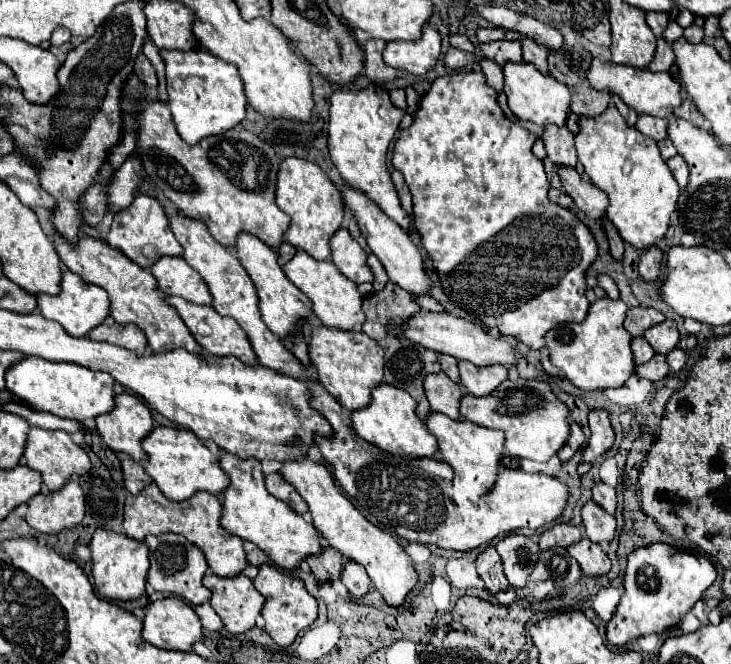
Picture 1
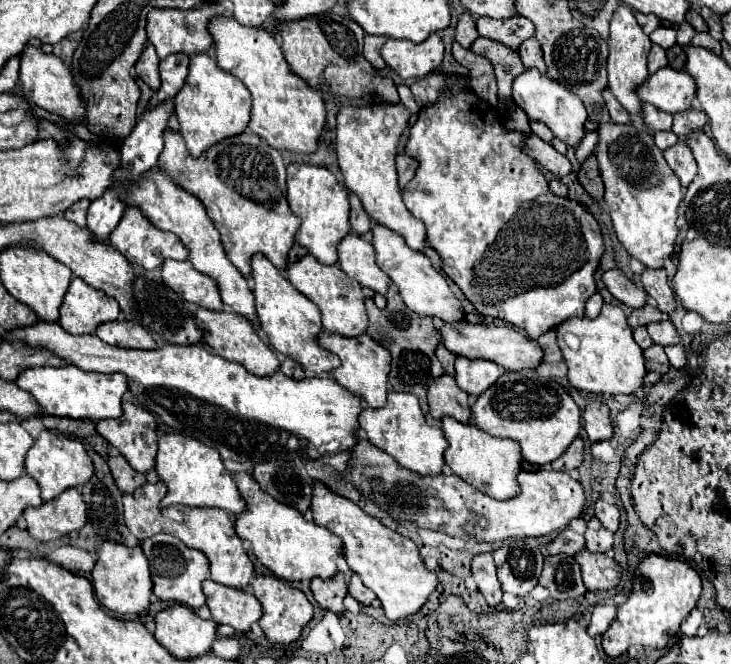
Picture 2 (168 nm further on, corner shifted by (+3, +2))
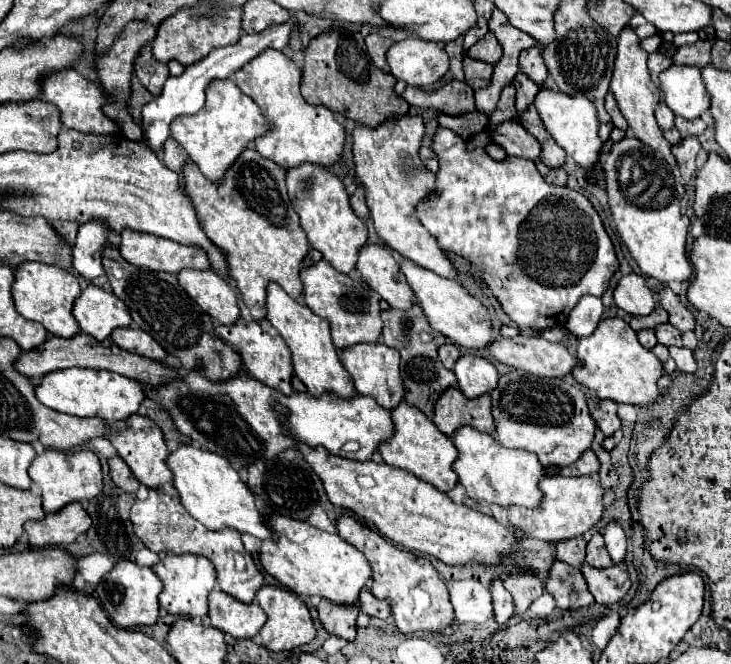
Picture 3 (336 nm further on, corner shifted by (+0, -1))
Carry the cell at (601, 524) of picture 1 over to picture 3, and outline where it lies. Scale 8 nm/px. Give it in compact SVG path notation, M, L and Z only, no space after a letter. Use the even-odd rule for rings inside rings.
M595 533L595 535L591 537L591 541L587 543L587 559L585 559L585 561L587 561L589 565L593 565L593 567L599 567L599 569L613 565L611 555L609 555L605 543L603 543L603 535L601 535L601 533Z

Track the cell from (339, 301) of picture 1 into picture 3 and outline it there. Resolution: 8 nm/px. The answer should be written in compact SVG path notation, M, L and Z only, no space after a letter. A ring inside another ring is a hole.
M321 259L319 263L315 263L307 269L301 269L301 281L303 281L301 297L303 297L305 305L315 315L319 315L331 323L331 337L333 337L333 343L337 349L351 347L355 343L371 343L371 341L379 339L381 327L383 327L383 321L379 317L381 297L373 289L353 281L345 273L335 271L325 259Z

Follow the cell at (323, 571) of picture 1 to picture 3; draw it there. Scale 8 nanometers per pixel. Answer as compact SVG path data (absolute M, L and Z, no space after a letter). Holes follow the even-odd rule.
M321 599L321 603L317 605L319 611L319 619L323 623L323 627L333 633L339 635L343 639L355 639L355 619L359 613L359 607L341 607L341 605L333 605L327 603L327 599Z

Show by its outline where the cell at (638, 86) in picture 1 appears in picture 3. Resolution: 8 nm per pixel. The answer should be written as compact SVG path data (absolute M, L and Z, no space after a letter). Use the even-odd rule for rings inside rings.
M671 65L661 73L663 101L675 115L697 119L709 109L709 95L697 67Z

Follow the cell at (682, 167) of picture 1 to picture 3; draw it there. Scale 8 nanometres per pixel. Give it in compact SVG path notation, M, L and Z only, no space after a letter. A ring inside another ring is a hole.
M687 137L683 141L679 141L677 145L671 147L671 153L675 157L675 163L677 163L677 169L681 171L681 177L685 183L691 181L693 173L697 171L697 153L701 149L701 143L697 137Z

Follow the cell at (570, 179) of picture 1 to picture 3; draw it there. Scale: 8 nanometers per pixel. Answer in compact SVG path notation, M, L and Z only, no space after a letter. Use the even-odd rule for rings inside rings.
M505 121L497 125L491 133L491 141L501 145L507 155L515 157L525 157L531 161L541 161L541 145L533 135L529 135L521 123L515 121Z

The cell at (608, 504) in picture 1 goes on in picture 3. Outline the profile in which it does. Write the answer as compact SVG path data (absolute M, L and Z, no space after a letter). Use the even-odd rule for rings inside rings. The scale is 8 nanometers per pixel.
M609 521L609 523L605 525L603 537L605 537L605 545L607 545L609 553L611 553L613 563L623 561L623 559L625 559L625 549L627 549L627 545L625 545L625 531L621 529L619 521Z

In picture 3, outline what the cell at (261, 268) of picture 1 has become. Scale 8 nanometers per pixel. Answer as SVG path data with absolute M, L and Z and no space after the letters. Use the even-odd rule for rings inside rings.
M271 281L267 285L265 309L267 309L267 319L271 321L271 325L279 331L279 335L283 337L283 341L291 349L291 361L293 361L295 375L305 383L305 387L311 395L319 397L325 391L331 391L331 393L341 395L341 397L349 397L349 395L353 397L355 395L351 375L343 369L339 355L337 355L337 349L331 341L329 321L321 319L319 315L309 311L307 305L301 305L297 299L289 297L275 281Z

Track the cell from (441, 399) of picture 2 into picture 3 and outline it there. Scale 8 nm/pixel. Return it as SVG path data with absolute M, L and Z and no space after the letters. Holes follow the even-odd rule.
M449 387L439 397L439 401L435 403L433 423L449 437L455 433L455 429L463 425L469 425L483 433L495 433L489 395L467 399L457 387Z

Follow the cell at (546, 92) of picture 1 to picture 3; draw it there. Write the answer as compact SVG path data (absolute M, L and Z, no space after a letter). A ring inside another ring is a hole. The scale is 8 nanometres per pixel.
M541 87L533 105L537 107L539 117L545 123L545 129L557 141L557 145L561 145L565 149L565 153L575 159L577 165L581 165L585 169L593 167L593 163L599 157L601 145L603 145L603 141L597 135L599 119L597 119L597 109L593 107L593 103L589 103L589 99L585 99L583 95L571 97L571 95L561 95L561 91L557 91L557 89Z

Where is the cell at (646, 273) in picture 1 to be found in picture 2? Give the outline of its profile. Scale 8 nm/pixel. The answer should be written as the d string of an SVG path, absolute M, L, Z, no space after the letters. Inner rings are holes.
M646 268L644 274L640 276L642 286L646 288L646 292L658 302L658 310L662 310L664 314L672 314L676 310L676 300L674 300L674 292L668 284L666 272L662 270L652 270Z

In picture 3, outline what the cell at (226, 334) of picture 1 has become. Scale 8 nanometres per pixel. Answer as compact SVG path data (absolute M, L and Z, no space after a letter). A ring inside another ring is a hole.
M237 319L233 325L217 325L215 333L223 339L223 343L231 345L237 349L241 357L243 369L257 381L281 391L283 395L289 395L291 389L291 377L293 377L293 365L291 365L291 351L285 345L285 341L279 335L269 335L257 321L243 321Z

